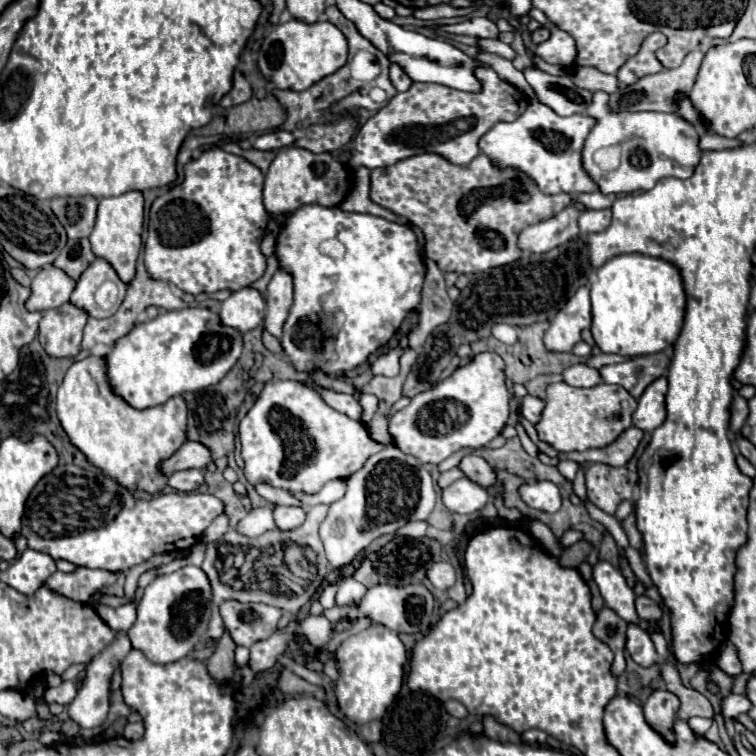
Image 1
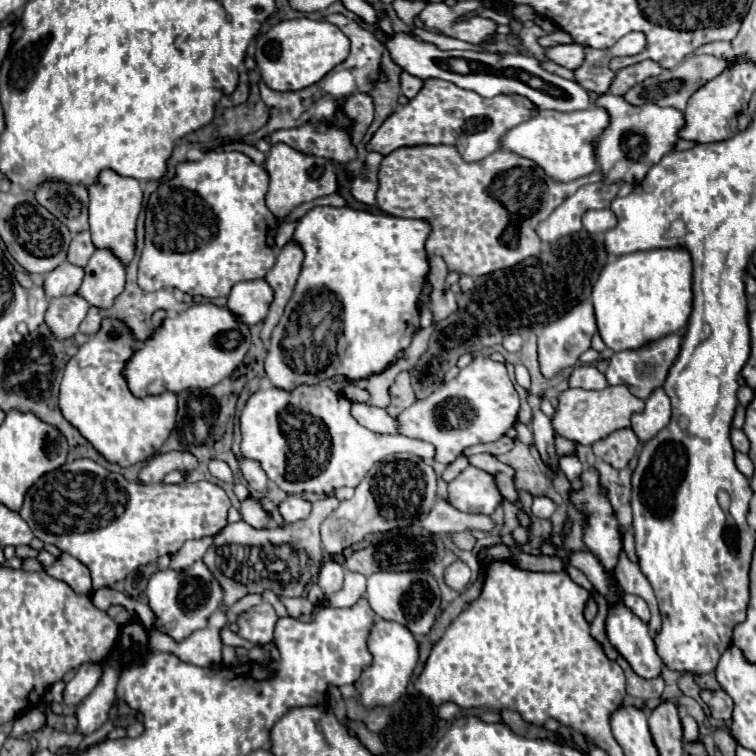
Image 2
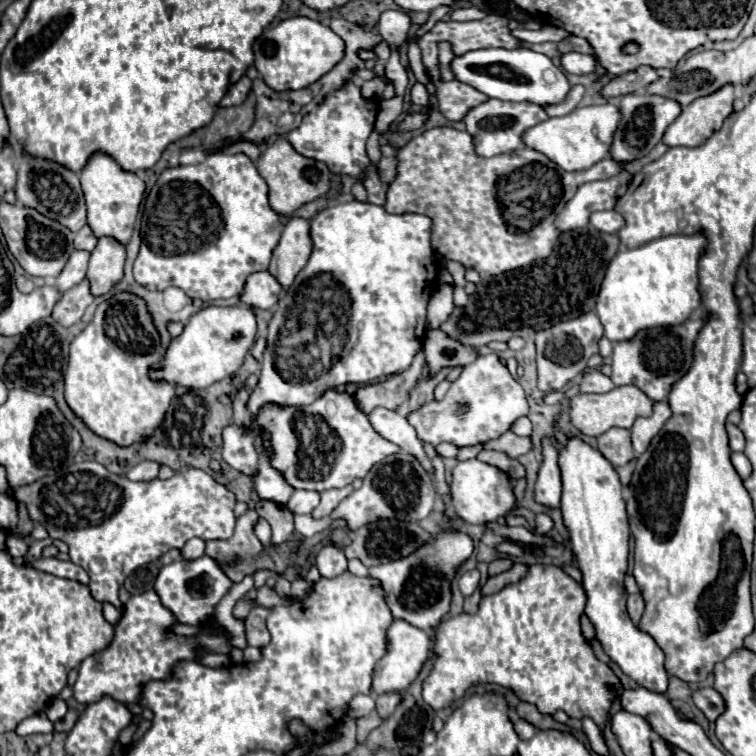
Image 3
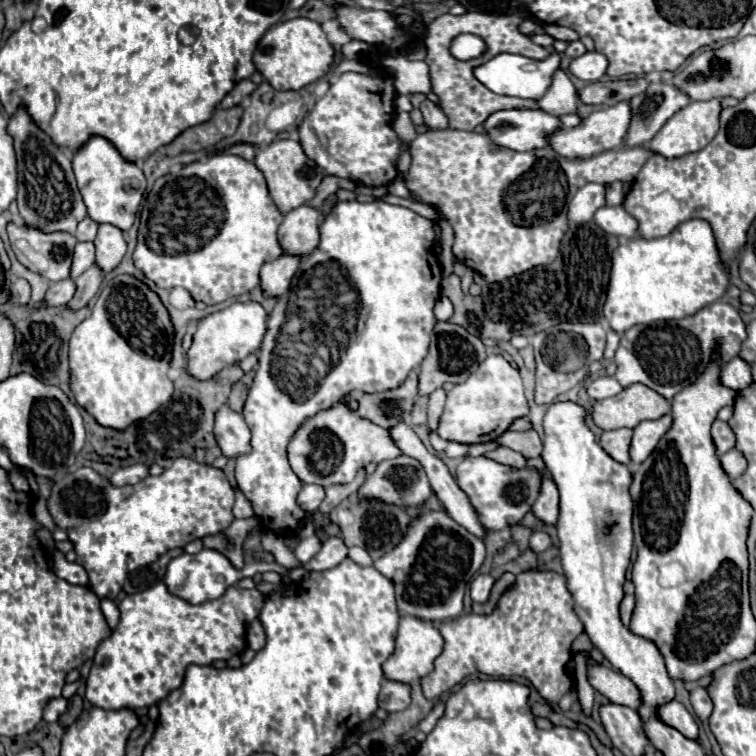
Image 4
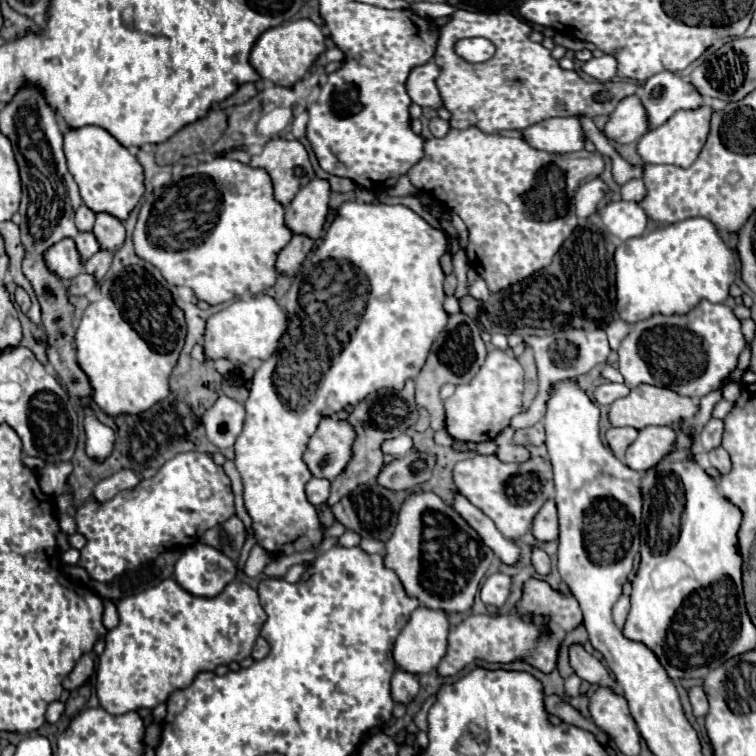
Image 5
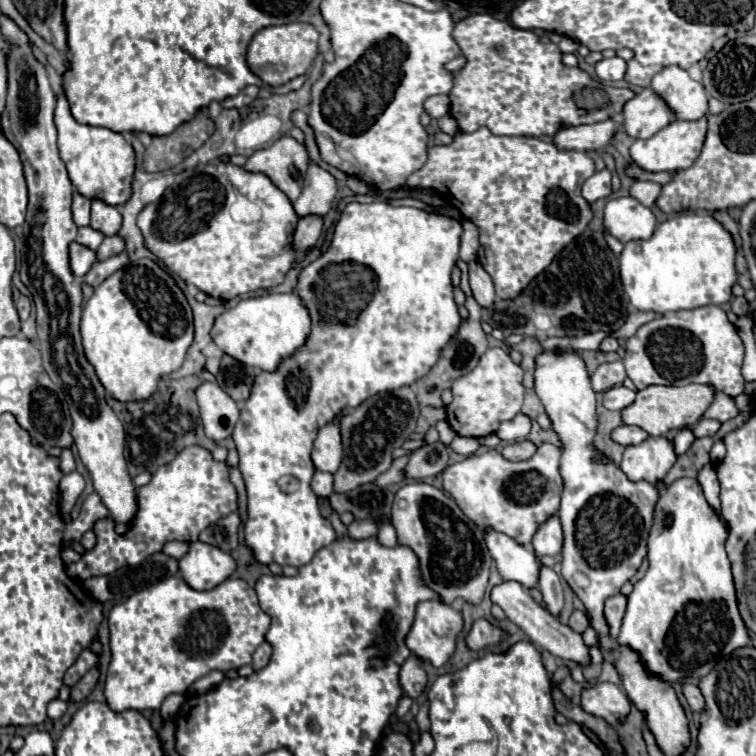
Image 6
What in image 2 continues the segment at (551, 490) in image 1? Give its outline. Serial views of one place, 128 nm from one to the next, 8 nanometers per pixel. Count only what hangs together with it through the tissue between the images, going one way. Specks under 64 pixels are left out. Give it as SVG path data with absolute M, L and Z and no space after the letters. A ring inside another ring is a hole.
M536 496L534 502L532 502L532 514L536 518L550 520L550 516L554 514L554 510L556 510L556 504L550 498L546 498L546 496Z

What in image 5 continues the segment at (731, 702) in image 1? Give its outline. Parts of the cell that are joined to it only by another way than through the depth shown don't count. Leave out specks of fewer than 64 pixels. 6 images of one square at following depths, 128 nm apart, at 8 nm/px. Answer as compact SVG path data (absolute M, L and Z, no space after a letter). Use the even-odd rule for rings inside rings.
M692 686L692 688L688 690L688 694L690 694L690 702L692 702L694 716L696 716L696 718L698 718L698 716L706 716L706 712L708 712L708 700L706 700L704 690L702 690L700 686Z

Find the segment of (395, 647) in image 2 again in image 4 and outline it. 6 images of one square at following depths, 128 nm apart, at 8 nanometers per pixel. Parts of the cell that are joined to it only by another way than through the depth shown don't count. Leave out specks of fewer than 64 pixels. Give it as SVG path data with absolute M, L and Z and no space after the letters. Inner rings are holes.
M402 616L398 624L398 634L396 634L396 650L394 654L384 662L384 676L396 682L410 684L412 680L420 680L434 668L436 656L440 656L444 646L444 638L440 636L438 628L428 622L428 620L416 620L416 616Z

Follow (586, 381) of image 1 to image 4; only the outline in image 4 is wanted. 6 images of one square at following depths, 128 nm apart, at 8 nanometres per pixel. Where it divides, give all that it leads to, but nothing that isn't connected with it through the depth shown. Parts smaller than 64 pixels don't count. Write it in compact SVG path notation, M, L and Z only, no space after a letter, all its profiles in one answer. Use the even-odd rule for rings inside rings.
M598 376L596 380L588 382L588 394L590 398L594 400L604 400L604 398L612 398L616 394L620 394L624 388L618 384L616 378L610 378L610 376Z

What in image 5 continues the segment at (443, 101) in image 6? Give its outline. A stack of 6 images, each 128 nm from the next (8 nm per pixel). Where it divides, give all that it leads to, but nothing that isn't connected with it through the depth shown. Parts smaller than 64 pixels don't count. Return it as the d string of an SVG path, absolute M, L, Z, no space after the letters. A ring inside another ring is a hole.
M434 62L418 66L410 72L408 94L412 102L416 102L422 108L434 108L434 110L442 108L442 98L436 88L438 74L440 74L440 68Z

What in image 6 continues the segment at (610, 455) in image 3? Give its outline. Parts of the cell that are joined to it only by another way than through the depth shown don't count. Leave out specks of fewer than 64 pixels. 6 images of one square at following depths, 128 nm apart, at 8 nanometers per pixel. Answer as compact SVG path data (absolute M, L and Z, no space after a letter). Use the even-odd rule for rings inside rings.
M620 426L612 432L612 438L622 446L630 446L630 444L644 442L648 438L648 432L644 432L642 428L636 428L636 426Z

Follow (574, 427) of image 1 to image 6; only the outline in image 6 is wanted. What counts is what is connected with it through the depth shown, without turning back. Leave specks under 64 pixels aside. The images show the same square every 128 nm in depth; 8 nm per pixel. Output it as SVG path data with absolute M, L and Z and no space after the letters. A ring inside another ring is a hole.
M688 384L688 386L648 386L638 392L636 402L622 410L624 424L634 424L646 430L650 436L664 436L668 430L680 430L694 426L706 408L714 402L716 390L710 384Z

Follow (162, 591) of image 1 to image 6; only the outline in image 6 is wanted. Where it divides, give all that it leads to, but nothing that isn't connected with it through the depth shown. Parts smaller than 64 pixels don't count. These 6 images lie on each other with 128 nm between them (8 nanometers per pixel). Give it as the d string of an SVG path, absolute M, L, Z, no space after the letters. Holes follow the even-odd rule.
M192 542L180 558L180 574L194 590L212 590L234 572L236 562L230 554L204 542Z

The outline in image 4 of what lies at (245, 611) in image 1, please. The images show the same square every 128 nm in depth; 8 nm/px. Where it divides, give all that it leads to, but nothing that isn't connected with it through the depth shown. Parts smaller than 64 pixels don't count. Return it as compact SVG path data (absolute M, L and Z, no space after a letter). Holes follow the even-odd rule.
M254 620L250 626L248 626L248 648L252 648L254 652L262 650L266 644L266 634L264 634L264 628L260 624L260 620Z

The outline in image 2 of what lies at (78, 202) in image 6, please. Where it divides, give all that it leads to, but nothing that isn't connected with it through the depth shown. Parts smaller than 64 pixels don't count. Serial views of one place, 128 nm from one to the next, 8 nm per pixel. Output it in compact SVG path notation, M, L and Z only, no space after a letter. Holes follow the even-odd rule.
M78 232L72 238L70 250L68 250L68 260L76 266L86 266L90 256L94 254L94 250L96 250L96 246L90 240L90 232Z

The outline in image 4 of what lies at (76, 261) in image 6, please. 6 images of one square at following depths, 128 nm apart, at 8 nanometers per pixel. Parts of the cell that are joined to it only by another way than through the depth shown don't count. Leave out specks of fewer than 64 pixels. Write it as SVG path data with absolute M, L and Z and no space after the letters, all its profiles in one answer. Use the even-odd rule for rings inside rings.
M8 224L8 234L10 234L10 244L16 254L16 258L30 268L32 272L44 274L48 280L58 282L70 276L70 264L72 264L72 252L76 246L76 238L68 232L54 232L54 234L44 234L32 226L16 226Z

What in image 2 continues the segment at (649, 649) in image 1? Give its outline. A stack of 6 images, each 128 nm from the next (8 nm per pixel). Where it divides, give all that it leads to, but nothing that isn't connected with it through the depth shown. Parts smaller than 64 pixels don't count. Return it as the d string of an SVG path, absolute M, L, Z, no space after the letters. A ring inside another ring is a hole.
M622 600L608 606L606 636L640 678L650 680L660 676L664 664L654 648L648 626L638 616L634 616Z

